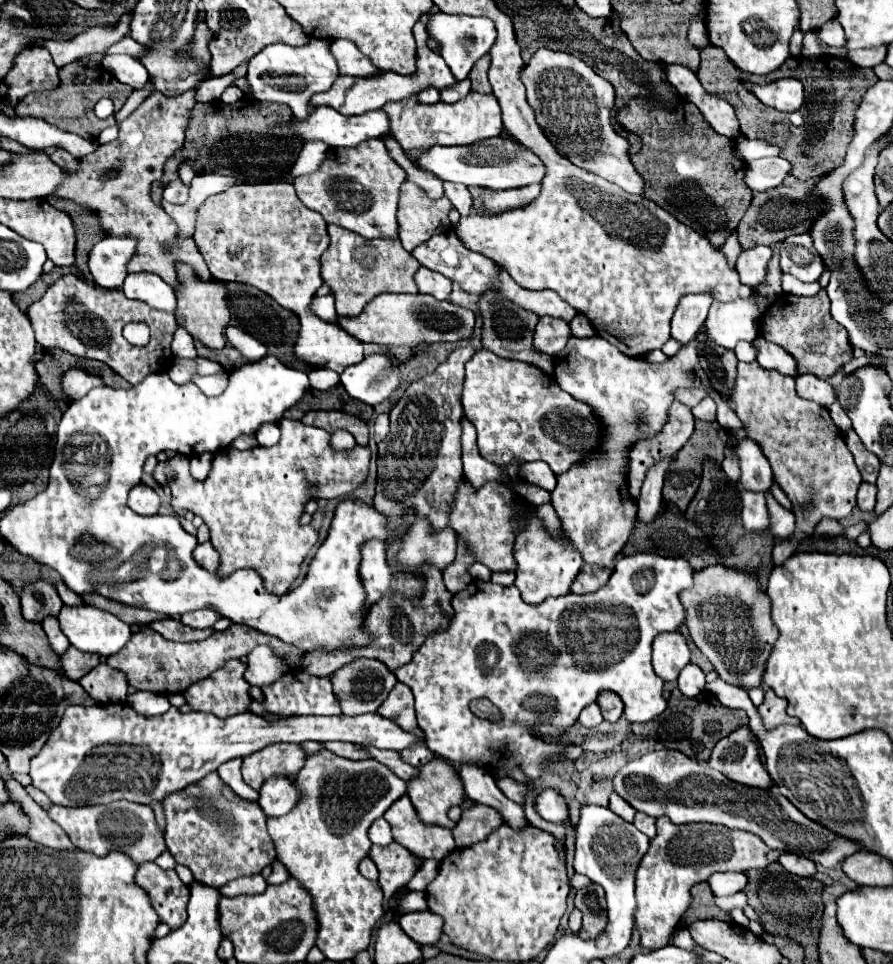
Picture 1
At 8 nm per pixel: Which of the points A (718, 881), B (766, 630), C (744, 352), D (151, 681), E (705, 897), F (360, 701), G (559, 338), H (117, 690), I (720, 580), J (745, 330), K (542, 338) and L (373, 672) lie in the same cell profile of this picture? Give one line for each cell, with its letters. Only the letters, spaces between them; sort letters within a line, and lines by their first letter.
A
B I
C
D
E
F L
G K
H
J

